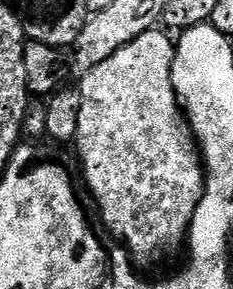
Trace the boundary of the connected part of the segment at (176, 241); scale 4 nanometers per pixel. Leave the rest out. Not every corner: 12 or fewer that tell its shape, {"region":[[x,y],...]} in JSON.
{"region":[[150,30],[80,77],[75,147],[138,265],[182,251],[205,194]]}

